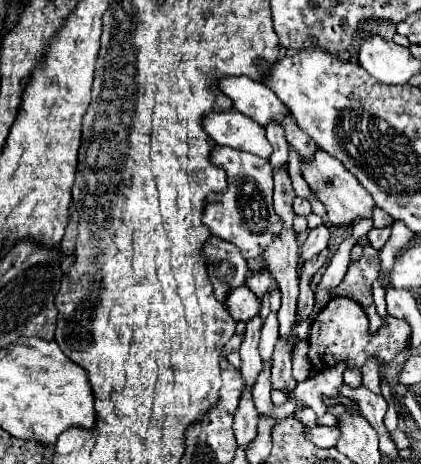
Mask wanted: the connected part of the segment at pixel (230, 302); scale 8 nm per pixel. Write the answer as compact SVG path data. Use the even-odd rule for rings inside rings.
M246 285L236 287L234 291L228 291L228 297L226 297L224 305L226 305L226 311L230 313L230 317L234 321L248 321L248 319L252 319L262 307L260 299Z

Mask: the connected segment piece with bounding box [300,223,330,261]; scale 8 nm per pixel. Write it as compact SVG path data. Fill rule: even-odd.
M322 223L322 225L318 225L316 229L310 229L310 233L308 233L308 239L306 239L306 243L302 245L302 261L308 261L308 259L312 259L314 255L318 255L322 249L326 249L328 247L328 239L330 239L330 229Z

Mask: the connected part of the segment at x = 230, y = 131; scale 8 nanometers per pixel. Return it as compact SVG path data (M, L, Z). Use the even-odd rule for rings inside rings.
M234 109L216 113L208 111L202 117L202 127L218 145L260 155L262 159L268 159L272 155L272 145L264 135L264 127Z

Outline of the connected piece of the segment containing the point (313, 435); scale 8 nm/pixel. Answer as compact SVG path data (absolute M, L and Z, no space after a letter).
M310 427L306 429L306 439L310 443L314 443L316 447L334 447L338 437L340 437L340 431L336 427Z

